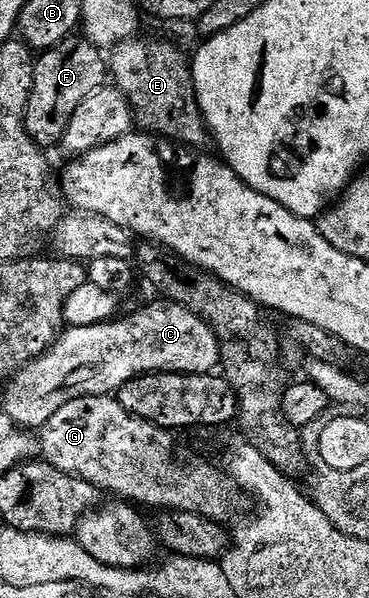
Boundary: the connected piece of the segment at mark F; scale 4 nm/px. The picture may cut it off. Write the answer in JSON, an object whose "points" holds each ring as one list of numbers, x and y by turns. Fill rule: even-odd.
{"points":[[69,38,57,48,43,53,32,70,32,93,24,111,24,129,28,131,37,148,49,150,61,143,64,132,74,118,74,110,106,84,106,60,101,49,87,38]]}

